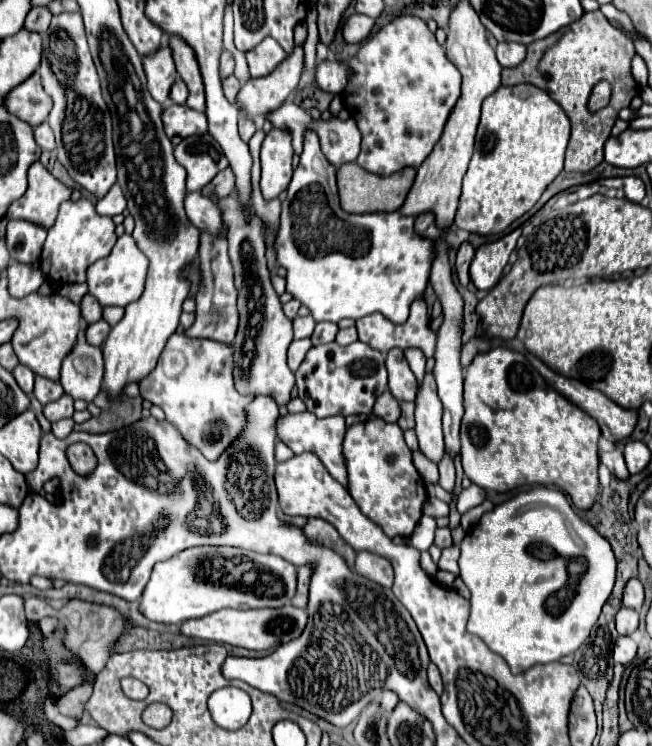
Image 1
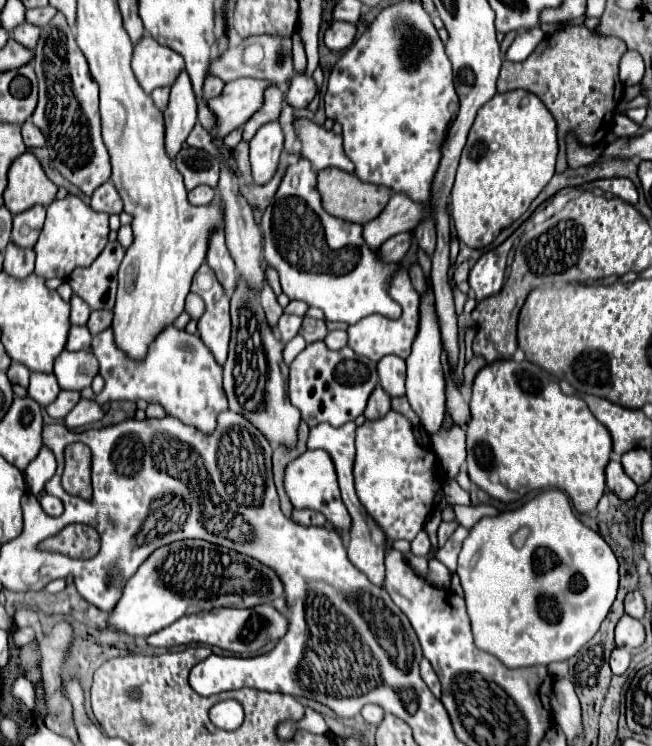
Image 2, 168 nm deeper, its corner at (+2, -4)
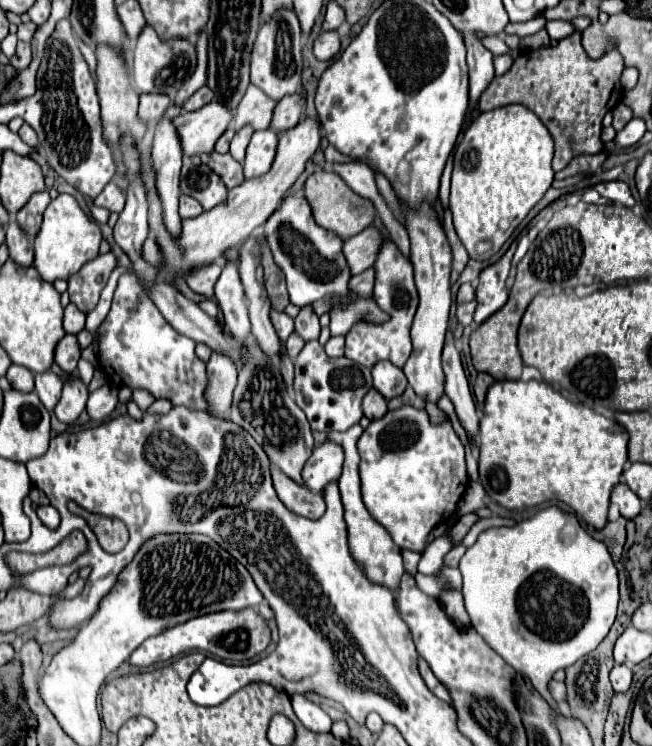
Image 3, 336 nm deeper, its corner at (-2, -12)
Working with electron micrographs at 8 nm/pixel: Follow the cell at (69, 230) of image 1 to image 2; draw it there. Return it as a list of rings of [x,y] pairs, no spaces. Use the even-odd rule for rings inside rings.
[[[67,194],[63,200],[53,200],[53,204],[47,206],[45,224],[33,248],[37,254],[35,274],[43,278],[67,278],[73,268],[89,266],[107,244],[107,218],[109,216],[105,212],[95,212],[79,196],[73,194]]]

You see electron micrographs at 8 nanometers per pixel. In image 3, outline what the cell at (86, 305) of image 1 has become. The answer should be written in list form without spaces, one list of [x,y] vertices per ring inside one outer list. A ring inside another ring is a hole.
[[[69,304],[65,308],[63,328],[67,334],[79,334],[85,328],[85,314],[79,312],[79,308],[75,308],[75,304]]]

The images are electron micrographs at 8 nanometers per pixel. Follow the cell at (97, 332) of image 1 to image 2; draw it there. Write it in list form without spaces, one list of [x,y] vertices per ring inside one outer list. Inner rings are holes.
[[[71,326],[69,336],[67,336],[67,344],[65,348],[69,352],[77,352],[77,350],[87,350],[91,344],[91,334],[85,326]]]

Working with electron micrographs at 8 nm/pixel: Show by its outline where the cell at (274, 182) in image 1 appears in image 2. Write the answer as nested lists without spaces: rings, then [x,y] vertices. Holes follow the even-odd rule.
[[[277,120],[263,124],[251,138],[249,152],[251,176],[255,184],[265,184],[265,180],[271,180],[271,174],[275,174],[275,168],[279,166],[281,152],[283,152],[281,124]]]

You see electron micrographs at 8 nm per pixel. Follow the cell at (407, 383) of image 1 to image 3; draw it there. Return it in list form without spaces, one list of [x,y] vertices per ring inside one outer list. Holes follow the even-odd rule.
[[[377,362],[373,368],[373,386],[379,390],[387,400],[393,396],[401,396],[407,388],[407,378],[403,370],[393,366],[391,362]]]

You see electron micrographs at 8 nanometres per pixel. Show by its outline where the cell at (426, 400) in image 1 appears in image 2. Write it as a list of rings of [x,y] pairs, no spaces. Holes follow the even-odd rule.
[[[429,284],[425,294],[421,294],[419,330],[407,358],[407,398],[411,408],[419,414],[423,428],[429,434],[435,434],[445,418],[445,370],[441,364],[441,332],[435,316],[435,298]]]

